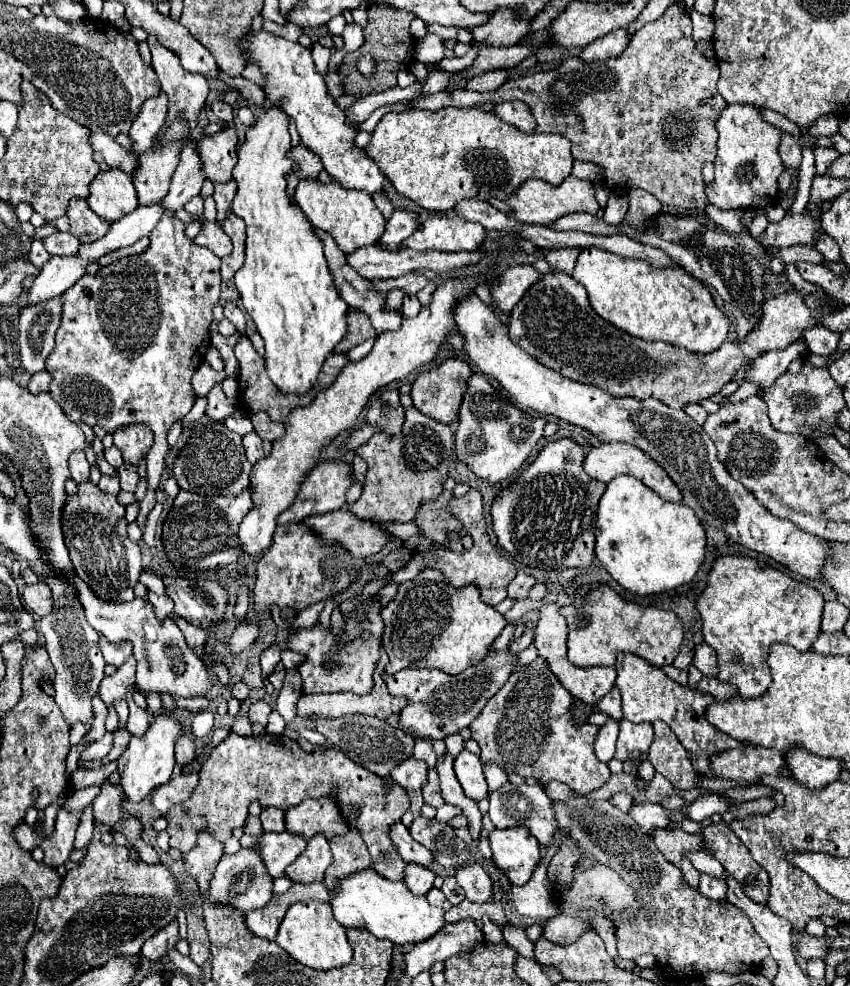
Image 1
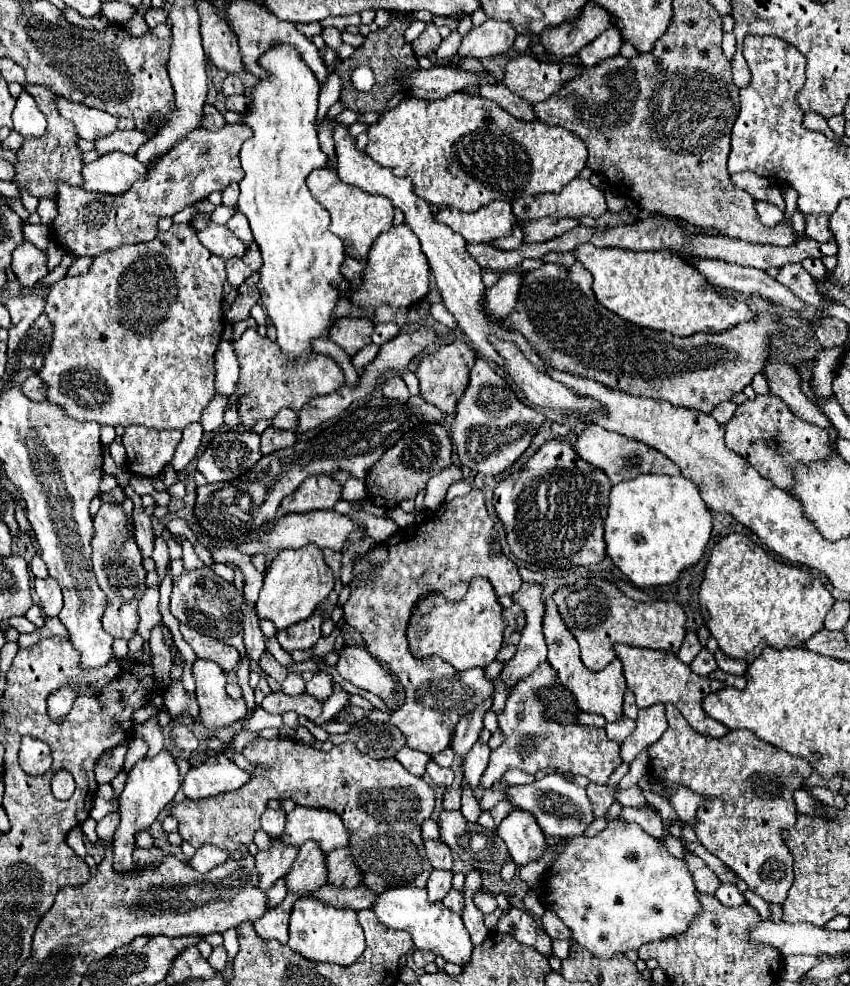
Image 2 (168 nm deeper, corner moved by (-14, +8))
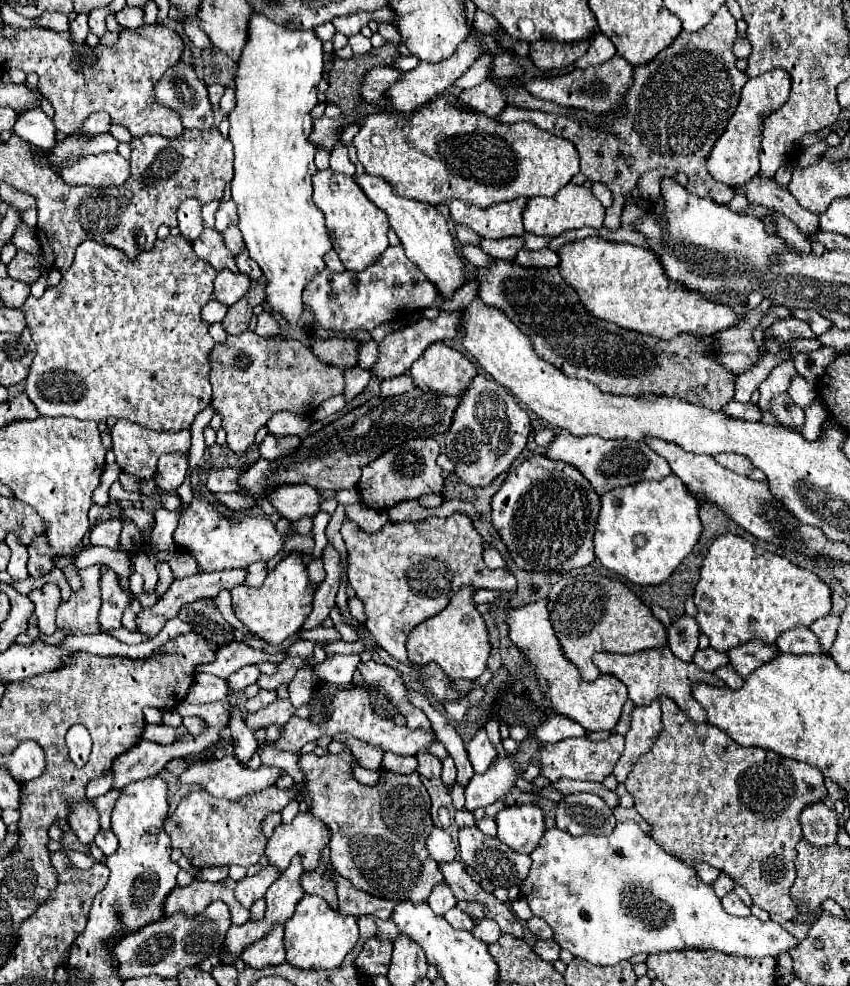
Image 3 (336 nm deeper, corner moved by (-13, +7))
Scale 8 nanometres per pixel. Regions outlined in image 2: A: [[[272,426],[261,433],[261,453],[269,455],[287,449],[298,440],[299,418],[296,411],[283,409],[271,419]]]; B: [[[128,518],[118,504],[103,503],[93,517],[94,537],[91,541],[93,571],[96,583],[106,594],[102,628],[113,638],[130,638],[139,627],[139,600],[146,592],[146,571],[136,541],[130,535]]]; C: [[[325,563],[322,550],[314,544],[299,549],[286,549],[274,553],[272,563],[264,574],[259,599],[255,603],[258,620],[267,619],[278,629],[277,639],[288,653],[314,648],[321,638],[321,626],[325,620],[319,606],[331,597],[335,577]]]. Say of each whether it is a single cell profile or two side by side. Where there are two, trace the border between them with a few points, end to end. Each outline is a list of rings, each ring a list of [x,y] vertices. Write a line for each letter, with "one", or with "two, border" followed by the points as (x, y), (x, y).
A: two, border (270, 426), (283, 429), (296, 432)
B: one
C: two, border (317, 607), (305, 619), (294, 622), (278, 632)

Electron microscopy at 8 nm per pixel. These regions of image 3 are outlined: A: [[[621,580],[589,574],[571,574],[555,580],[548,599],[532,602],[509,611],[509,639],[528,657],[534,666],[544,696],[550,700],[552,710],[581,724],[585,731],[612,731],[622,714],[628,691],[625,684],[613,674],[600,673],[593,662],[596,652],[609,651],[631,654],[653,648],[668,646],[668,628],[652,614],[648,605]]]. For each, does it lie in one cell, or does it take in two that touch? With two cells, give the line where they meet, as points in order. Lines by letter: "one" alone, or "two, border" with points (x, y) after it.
A: two, border (548, 599), (550, 622), (562, 652), (586, 680), (592, 680), (600, 675)

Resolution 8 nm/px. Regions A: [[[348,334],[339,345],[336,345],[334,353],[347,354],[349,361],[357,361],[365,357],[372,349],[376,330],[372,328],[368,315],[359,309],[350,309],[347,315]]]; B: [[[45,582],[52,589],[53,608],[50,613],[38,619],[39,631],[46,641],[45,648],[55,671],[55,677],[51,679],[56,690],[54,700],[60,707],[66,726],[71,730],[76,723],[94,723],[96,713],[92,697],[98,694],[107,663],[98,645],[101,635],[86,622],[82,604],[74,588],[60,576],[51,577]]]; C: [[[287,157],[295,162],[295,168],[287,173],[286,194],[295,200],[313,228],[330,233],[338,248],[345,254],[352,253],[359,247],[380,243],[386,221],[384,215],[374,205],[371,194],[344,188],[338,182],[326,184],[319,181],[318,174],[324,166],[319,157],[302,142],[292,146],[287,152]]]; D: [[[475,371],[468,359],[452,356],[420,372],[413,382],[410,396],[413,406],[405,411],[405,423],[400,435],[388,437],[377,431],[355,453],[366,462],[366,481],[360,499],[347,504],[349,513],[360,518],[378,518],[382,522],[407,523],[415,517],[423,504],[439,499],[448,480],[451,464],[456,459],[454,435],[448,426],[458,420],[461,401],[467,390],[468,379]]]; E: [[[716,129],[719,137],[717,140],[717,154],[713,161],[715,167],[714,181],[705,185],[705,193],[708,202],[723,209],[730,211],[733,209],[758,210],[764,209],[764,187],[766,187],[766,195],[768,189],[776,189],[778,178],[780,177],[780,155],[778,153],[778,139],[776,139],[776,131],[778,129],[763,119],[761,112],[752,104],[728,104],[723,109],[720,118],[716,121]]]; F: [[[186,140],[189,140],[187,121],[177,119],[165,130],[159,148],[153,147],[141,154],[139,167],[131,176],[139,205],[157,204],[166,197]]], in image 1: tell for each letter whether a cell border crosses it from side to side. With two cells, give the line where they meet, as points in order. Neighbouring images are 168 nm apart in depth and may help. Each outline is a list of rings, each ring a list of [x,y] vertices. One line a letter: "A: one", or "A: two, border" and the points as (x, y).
A: two, border (374, 339), (368, 338), (363, 340), (356, 344), (347, 354)
B: one
C: two, border (317, 178), (303, 178), (295, 187), (293, 197)
D: two, border (412, 406), (423, 414), (447, 425)
E: one
F: one

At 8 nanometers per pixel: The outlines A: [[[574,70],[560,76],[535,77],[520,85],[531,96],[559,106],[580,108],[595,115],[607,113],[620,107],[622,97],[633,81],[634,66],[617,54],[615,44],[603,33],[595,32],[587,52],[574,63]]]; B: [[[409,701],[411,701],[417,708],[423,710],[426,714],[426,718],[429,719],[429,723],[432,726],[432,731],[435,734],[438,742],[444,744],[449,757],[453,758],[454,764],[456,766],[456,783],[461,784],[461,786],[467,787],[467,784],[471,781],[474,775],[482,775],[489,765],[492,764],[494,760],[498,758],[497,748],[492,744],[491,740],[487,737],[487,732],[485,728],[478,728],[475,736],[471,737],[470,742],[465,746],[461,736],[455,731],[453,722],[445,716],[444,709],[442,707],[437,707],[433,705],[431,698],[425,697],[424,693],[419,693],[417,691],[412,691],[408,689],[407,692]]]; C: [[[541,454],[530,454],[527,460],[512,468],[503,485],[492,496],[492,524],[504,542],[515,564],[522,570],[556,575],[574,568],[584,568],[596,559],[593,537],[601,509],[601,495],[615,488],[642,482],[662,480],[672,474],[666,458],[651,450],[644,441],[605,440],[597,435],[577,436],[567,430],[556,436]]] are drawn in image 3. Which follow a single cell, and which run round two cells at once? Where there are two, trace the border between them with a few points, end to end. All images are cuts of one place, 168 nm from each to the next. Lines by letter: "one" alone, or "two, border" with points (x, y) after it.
A: two, border (616, 55), (600, 64), (584, 68), (575, 67)
B: two, border (466, 746), (466, 753), (474, 774)
C: two, border (545, 452), (553, 459), (566, 461), (574, 465), (600, 495)

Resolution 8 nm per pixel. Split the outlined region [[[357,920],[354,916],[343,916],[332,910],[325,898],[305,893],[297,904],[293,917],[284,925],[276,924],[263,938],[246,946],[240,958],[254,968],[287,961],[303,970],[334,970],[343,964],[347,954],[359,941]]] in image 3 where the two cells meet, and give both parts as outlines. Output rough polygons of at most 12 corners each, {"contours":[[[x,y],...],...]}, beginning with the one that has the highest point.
{"contours":[[[305,893],[284,923],[285,961],[334,970],[357,918]],[[284,925],[246,946],[240,958],[262,968],[285,961]]]}

